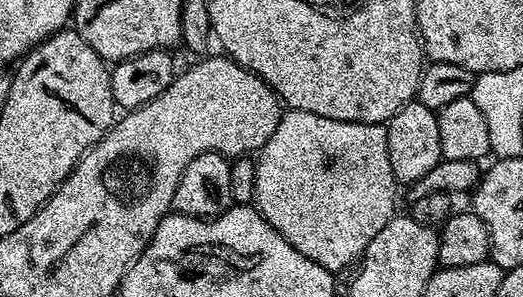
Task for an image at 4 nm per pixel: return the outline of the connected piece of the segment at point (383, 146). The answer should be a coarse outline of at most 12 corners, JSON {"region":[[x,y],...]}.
{"region":[[286,109],[253,202],[340,272],[394,221],[380,122]]}

